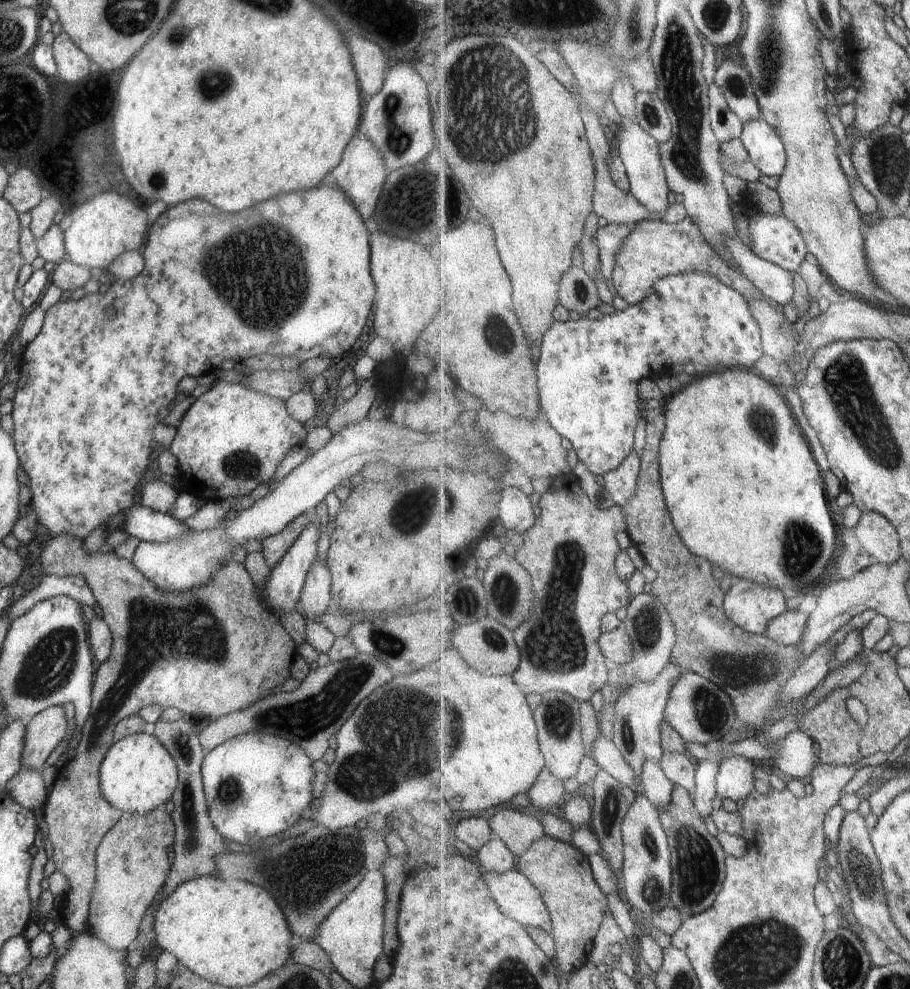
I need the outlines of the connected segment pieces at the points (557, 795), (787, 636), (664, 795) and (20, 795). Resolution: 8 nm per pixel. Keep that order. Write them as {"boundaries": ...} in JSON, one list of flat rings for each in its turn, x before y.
{"boundaries":[[[545,767,538,782,530,790,533,810,551,811,551,806,562,806,568,797,561,779,549,768]],[[787,611,770,620,763,635,780,645,797,645,806,635,809,617,798,611]],[[646,760,641,774,644,794,657,808,664,809,672,800,674,782,655,760]],[[19,769,6,783,4,790,21,806,35,811,37,814,48,797,42,772,39,769]]]}

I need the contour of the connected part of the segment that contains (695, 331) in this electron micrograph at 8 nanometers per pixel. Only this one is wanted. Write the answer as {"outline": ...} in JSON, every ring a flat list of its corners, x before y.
{"outline":[[693,271,666,276,657,280,647,298,638,306,629,306,624,311,604,315,600,319,556,320,553,323,536,355,540,404,555,430,570,441,580,461,593,475,603,476,617,470,634,452,635,430,639,418,642,418,637,386,640,380,667,364,677,369,691,362,697,375,717,372,717,366,753,368,763,355,762,330,751,312,749,300,740,292,709,273]]}

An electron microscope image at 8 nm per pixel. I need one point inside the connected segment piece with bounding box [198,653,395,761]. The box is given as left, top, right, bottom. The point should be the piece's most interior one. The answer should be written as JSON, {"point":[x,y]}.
{"point":[306,716]}

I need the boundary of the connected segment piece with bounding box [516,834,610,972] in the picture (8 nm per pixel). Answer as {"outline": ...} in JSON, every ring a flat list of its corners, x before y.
{"outline":[[545,834,517,858,516,868,542,892,543,900,550,909,553,925,551,933,556,940,555,959,561,972,577,970,585,962,590,962,596,936,610,914,607,896,595,880,590,857,571,842]]}

